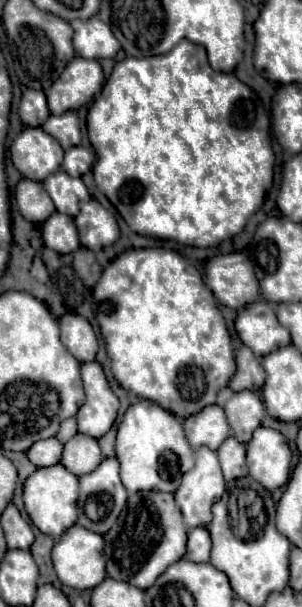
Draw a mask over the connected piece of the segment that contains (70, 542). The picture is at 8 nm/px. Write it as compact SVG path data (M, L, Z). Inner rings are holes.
M73 525L63 537L57 539L53 547L53 565L59 581L71 589L83 591L93 589L93 585L99 585L105 575L105 559L103 557L103 537L97 533L89 533L87 529L81 529L81 525Z

